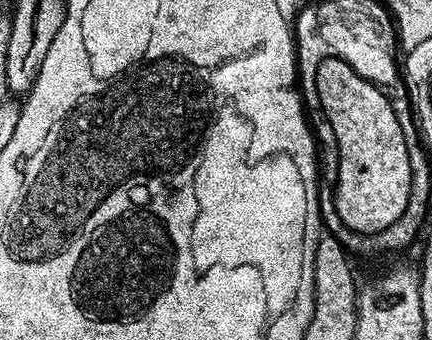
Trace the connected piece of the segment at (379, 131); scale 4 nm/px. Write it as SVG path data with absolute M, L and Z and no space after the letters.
M340 58L324 59L324 63L320 63L316 71L316 91L320 95L320 107L324 107L324 115L328 123L332 123L332 131L336 131L338 144L338 184L334 195L334 212L340 215L342 222L354 235L383 233L386 229L393 229L400 215L404 215L412 191L408 143L404 143L404 131L400 131L393 103L382 90L352 71L352 67L348 67L348 63Z

